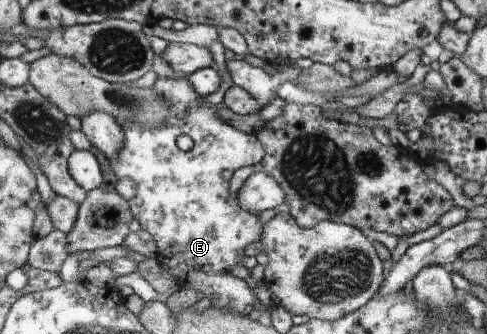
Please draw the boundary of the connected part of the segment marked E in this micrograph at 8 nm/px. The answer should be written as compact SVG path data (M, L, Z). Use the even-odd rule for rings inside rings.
M174 72L171 78L158 77L154 84L154 88L169 100L169 103L171 104L170 116L166 119L166 122L157 129L147 130L146 127L141 127L134 123L122 123L122 126L125 128L125 147L119 152L118 158L115 161L111 160L111 166L119 178L128 177L137 186L137 195L132 200L129 200L133 218L139 222L142 229L146 229L154 235L158 248L158 262L162 268L166 269L169 274L172 274L176 284L182 288L194 289L202 298L203 295L204 297L211 296L212 306L221 308L223 311L232 311L233 313L241 315L252 314L254 304L256 304L256 294L254 294L254 290L248 286L248 282L234 276L234 274L230 272L230 269L232 266L236 266L236 264L239 265L240 262L242 262L242 258L246 255L245 250L248 245L261 240L265 224L260 222L259 215L254 214L249 210L244 210L244 207L240 206L238 192L234 195L235 199L232 199L230 180L232 180L232 176L234 176L236 170L240 170L240 168L244 168L244 166L258 164L258 162L261 163L265 155L265 150L263 143L260 142L256 133L247 133L238 130L235 126L228 124L219 115L218 106L209 106L204 104L204 102L200 102L200 98L202 97L197 93L197 90L192 88L192 85L187 78L188 76L184 76L184 74L178 72ZM182 134L187 134L193 139L194 146L188 151L184 151L178 146L178 136L182 136Z

